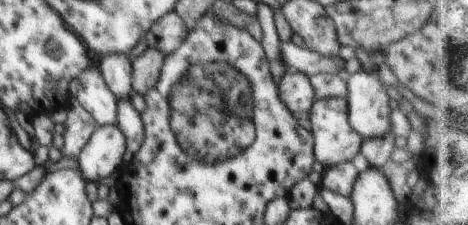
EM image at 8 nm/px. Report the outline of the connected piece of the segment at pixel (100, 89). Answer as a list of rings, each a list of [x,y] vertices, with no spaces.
[[[91,62],[79,77],[80,88],[76,99],[87,110],[98,127],[117,124],[117,98],[104,82],[99,66]]]

